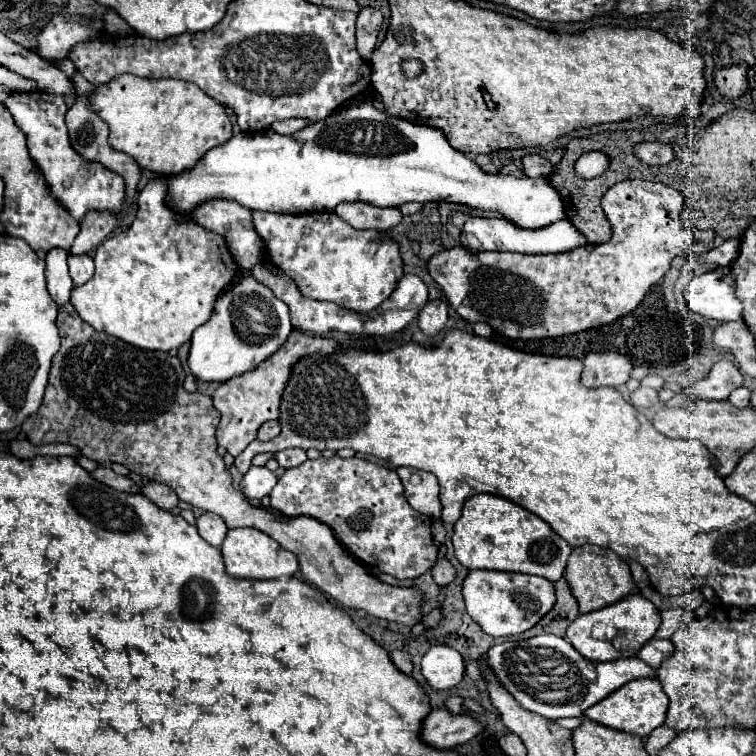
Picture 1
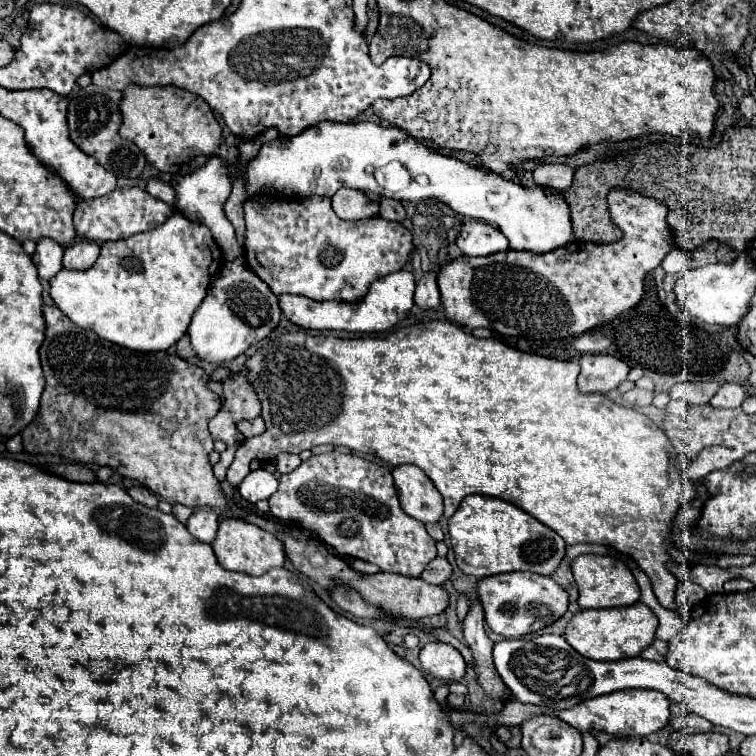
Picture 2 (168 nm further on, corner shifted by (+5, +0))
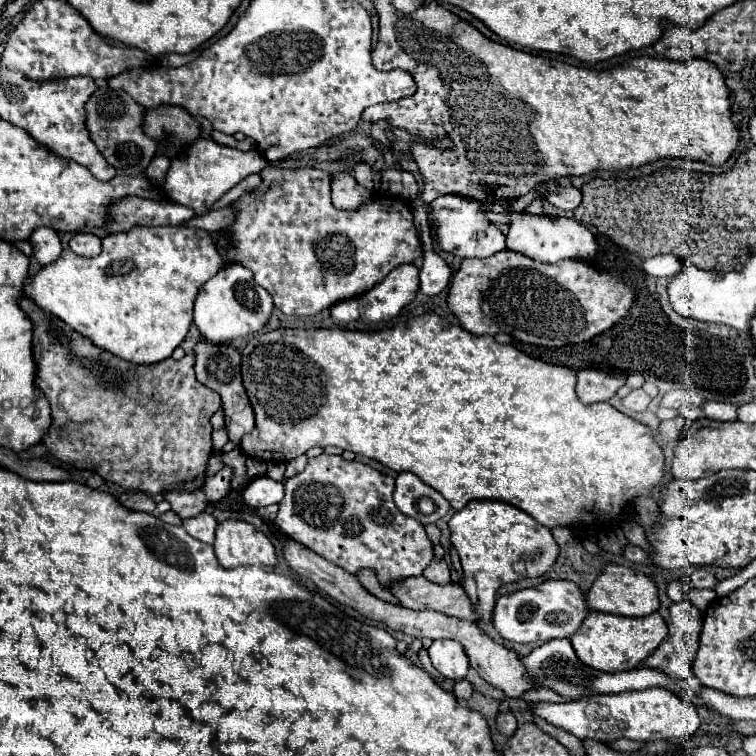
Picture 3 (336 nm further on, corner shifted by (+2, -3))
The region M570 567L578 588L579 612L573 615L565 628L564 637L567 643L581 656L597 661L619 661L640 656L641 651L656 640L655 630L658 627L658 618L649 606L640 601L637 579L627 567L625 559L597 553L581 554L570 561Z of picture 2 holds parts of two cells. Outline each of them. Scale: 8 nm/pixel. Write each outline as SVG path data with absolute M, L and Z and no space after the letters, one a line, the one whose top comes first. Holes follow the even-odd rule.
M597 553L581 554L570 561L570 567L578 588L579 609L602 609L629 606L640 601L640 589L635 575L627 567L625 559Z
M641 601L634 602L629 606L617 607L617 608L602 608L602 609L579 609L577 614L573 615L569 623L565 628L564 637L581 656L585 658L591 658L597 661L619 661L624 658L634 658L640 656L641 651L648 648L655 638L655 634L658 627L658 618L655 617L653 611L649 606L643 604Z

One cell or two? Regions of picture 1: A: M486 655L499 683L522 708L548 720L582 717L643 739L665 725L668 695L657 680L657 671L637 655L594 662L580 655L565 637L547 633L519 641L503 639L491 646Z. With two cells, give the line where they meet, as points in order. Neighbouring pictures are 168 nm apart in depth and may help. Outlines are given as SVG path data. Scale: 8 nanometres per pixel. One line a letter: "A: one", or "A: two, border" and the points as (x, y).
A: two, border (656, 679), (648, 677), (631, 679), (587, 708), (583, 712), (582, 717)

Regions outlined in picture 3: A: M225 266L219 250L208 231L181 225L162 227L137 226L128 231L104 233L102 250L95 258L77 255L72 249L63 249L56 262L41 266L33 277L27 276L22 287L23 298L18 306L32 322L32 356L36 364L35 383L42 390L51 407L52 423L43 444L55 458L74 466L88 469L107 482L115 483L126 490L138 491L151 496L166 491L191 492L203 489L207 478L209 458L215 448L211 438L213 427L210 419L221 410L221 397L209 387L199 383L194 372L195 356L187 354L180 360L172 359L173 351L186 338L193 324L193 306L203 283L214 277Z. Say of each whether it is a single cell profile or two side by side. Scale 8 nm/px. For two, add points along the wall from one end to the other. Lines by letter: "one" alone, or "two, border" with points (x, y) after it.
A: two, border (23, 298), (55, 314), (96, 346), (129, 362), (155, 363), (171, 356)

